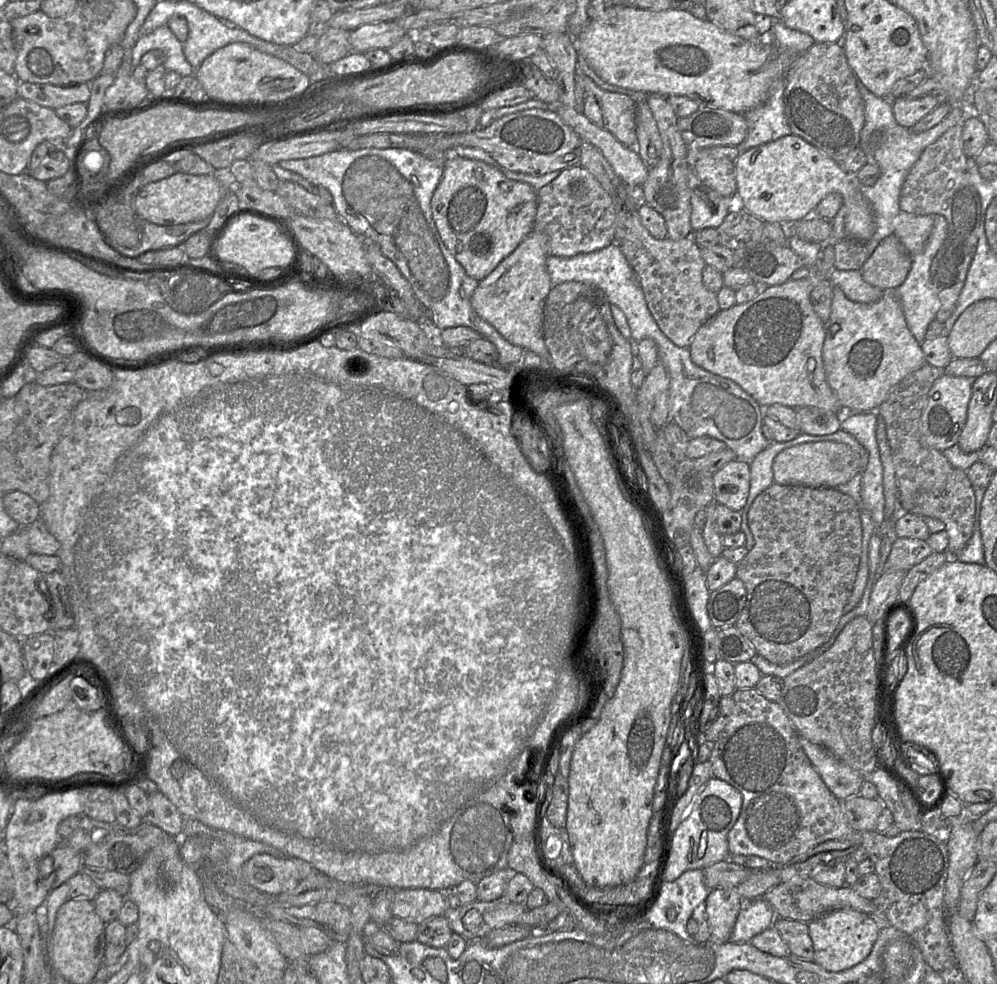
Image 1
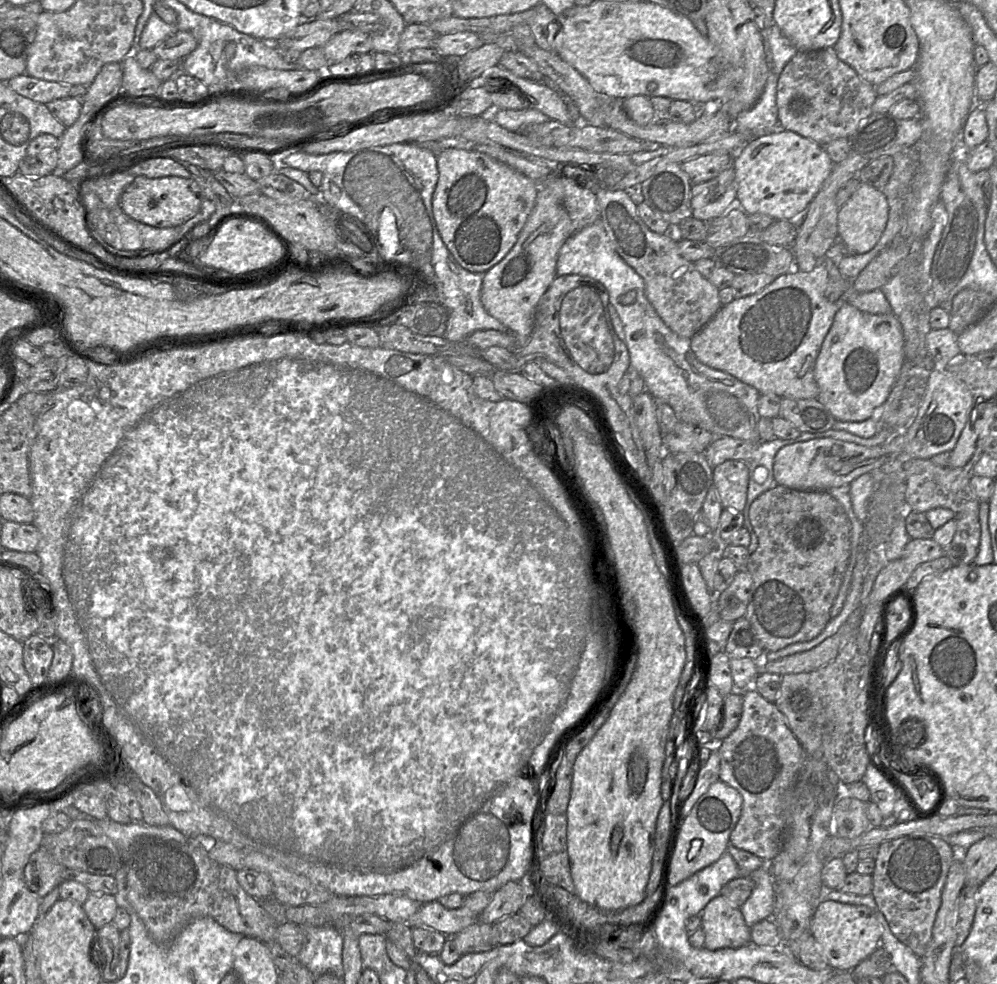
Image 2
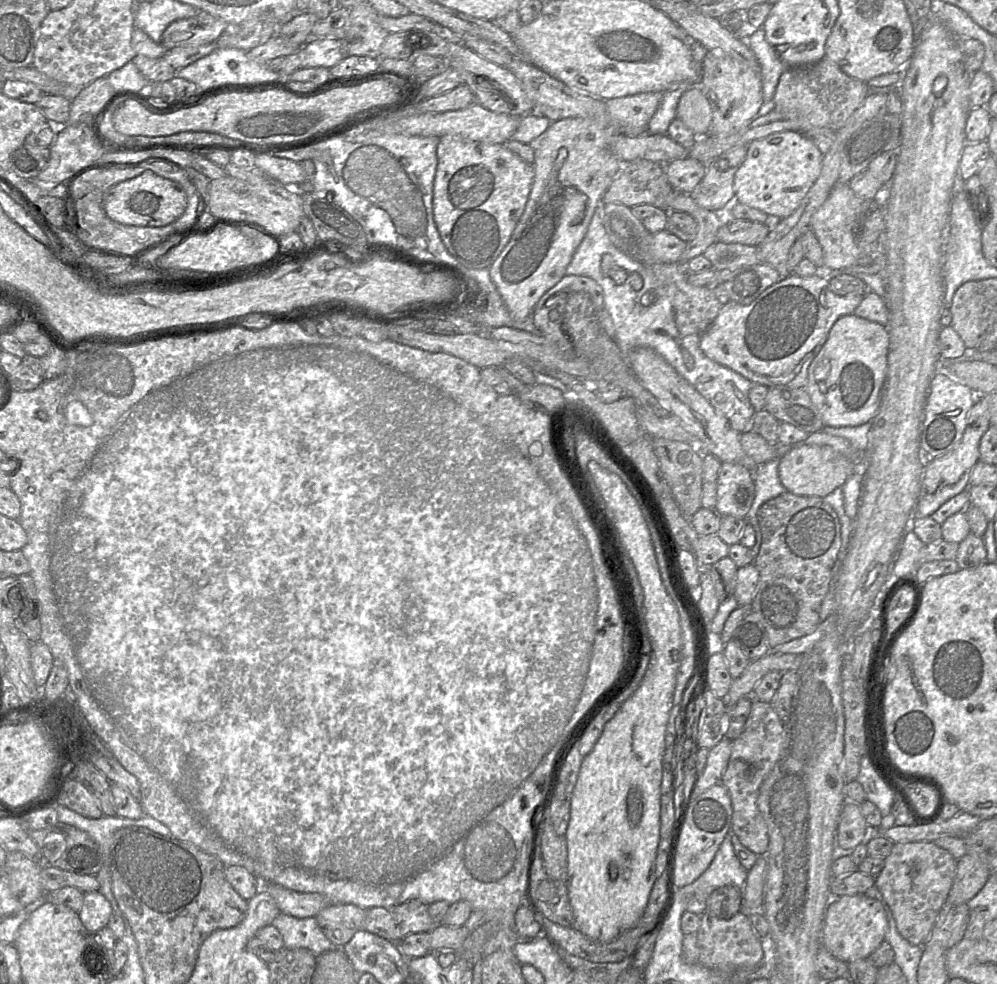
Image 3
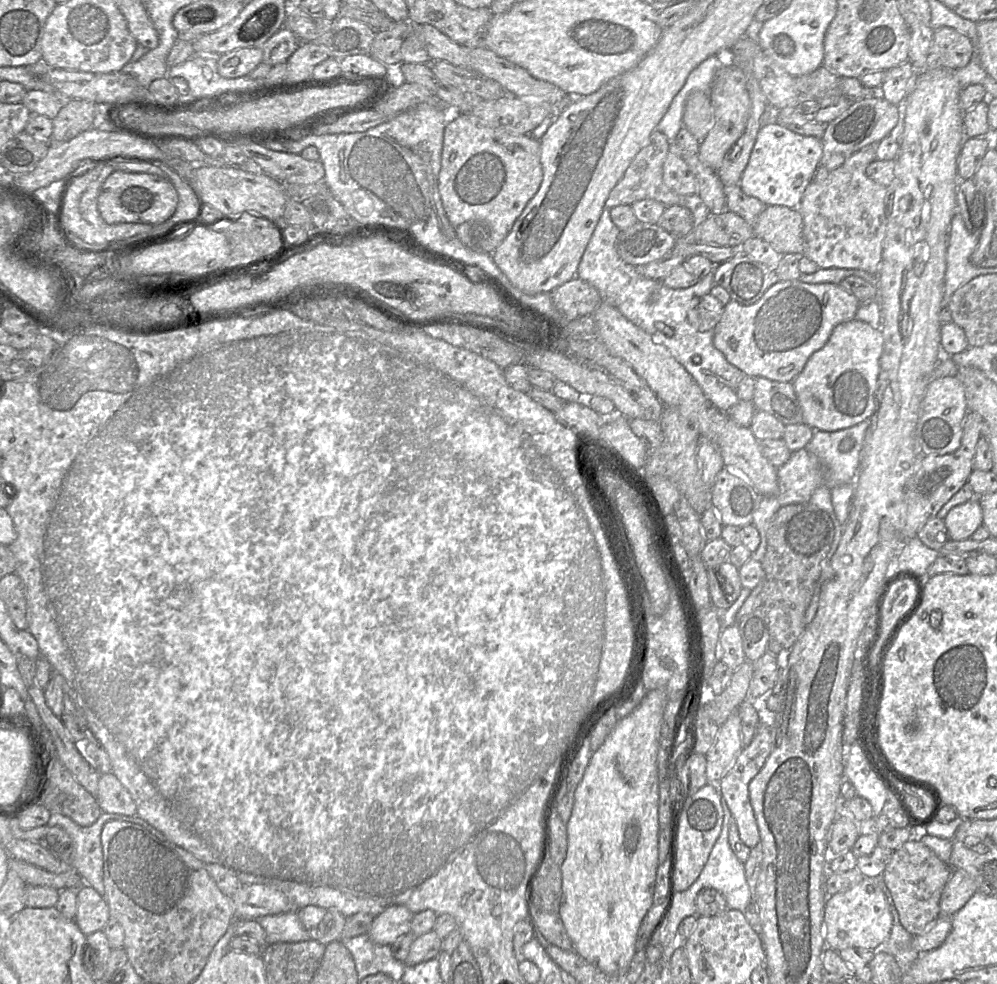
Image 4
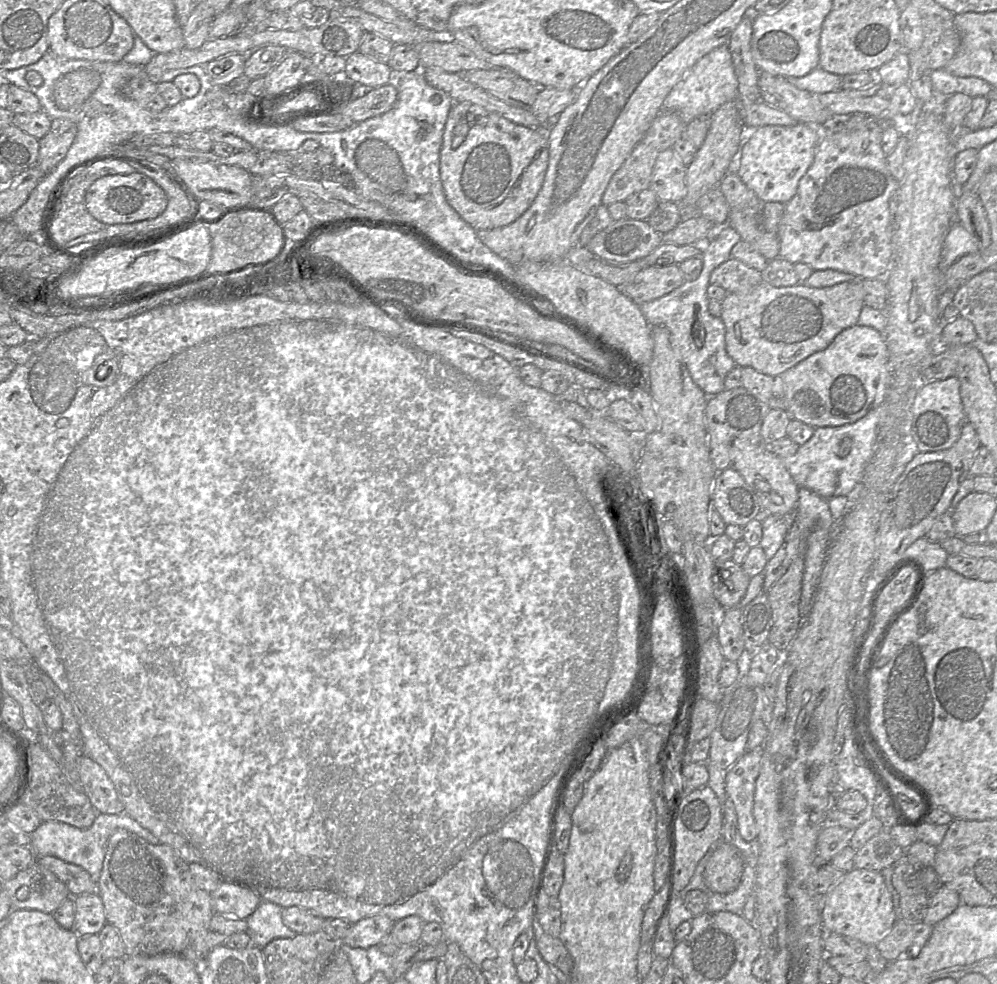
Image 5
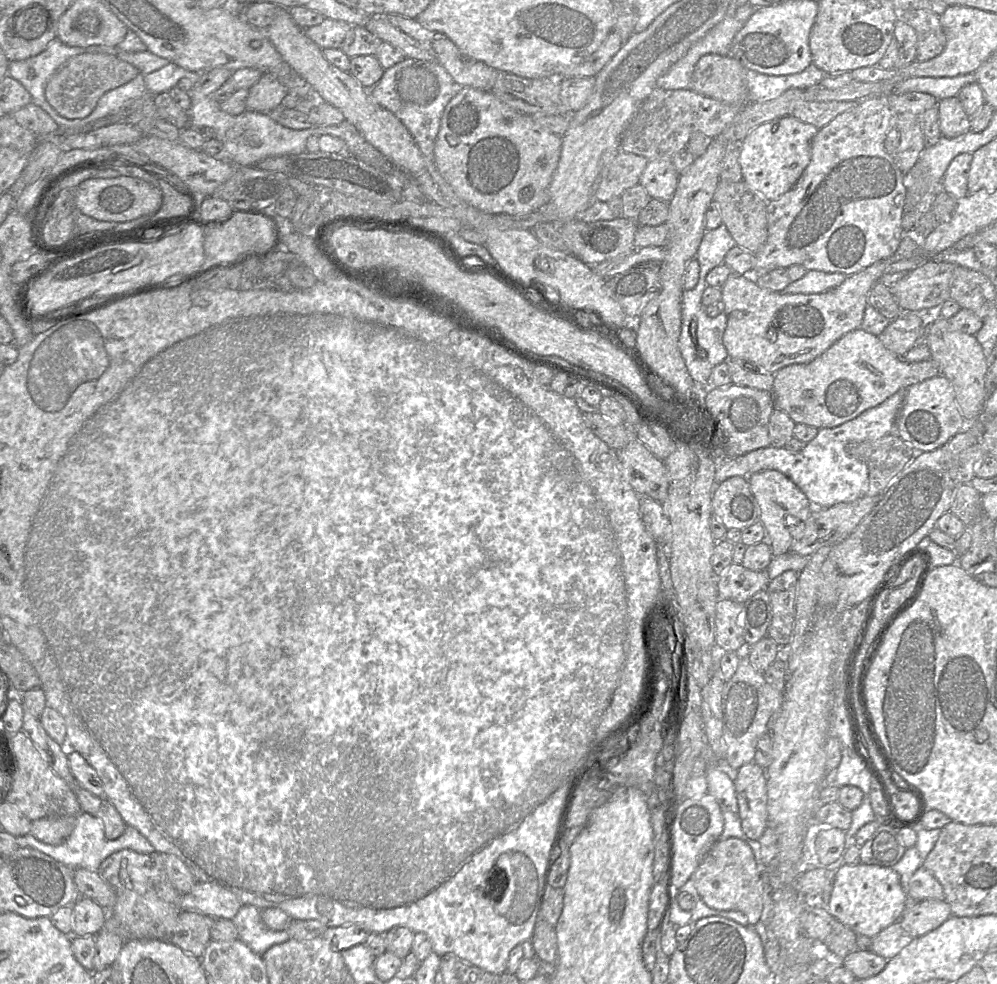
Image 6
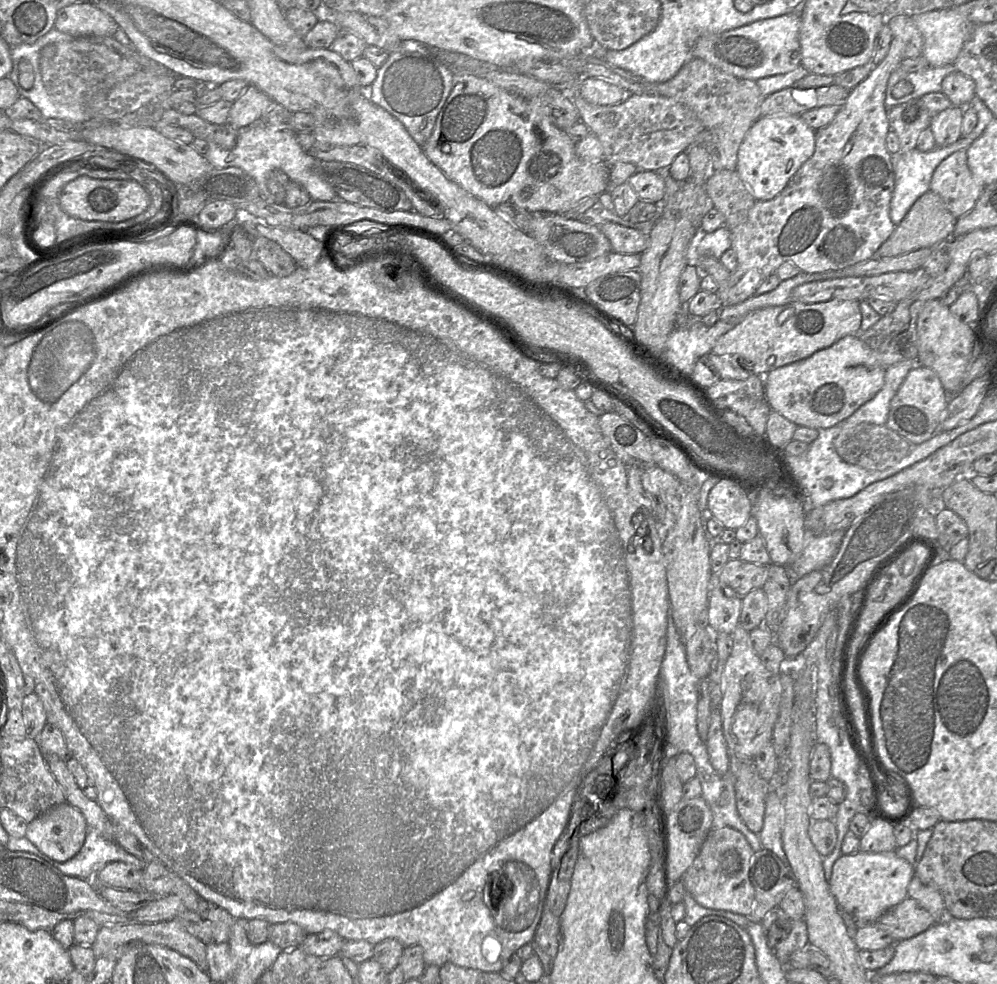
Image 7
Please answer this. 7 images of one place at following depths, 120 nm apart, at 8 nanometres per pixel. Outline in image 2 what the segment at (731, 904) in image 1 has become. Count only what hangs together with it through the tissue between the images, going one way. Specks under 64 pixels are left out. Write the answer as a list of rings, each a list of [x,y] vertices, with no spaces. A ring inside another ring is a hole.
[[[717,895],[705,906],[701,919],[701,927],[705,933],[704,948],[708,950],[739,948],[751,943],[751,927],[746,924],[742,912],[721,895]]]

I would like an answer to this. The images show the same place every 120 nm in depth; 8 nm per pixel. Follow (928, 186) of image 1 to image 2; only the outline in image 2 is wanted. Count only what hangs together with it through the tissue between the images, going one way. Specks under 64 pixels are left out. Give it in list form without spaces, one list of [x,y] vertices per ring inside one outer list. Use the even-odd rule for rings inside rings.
[[[955,158],[942,184],[940,201],[947,211],[948,220],[942,231],[931,264],[931,288],[925,296],[929,309],[939,307],[947,300],[950,291],[966,272],[976,246],[978,213],[972,201],[961,188],[959,176],[956,172]]]

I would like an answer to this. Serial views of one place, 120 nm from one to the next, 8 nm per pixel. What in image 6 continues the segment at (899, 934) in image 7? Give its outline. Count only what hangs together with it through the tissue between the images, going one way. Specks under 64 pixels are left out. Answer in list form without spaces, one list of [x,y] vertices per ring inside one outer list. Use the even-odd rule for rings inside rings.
[[[944,899],[923,900],[908,904],[897,922],[915,938],[936,929],[951,915],[951,908]]]

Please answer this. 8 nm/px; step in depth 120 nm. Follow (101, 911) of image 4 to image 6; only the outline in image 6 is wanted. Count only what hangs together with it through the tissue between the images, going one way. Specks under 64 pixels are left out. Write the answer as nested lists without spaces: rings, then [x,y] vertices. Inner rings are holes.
[[[79,898],[73,905],[74,937],[95,936],[100,933],[108,918],[108,911],[94,900]]]

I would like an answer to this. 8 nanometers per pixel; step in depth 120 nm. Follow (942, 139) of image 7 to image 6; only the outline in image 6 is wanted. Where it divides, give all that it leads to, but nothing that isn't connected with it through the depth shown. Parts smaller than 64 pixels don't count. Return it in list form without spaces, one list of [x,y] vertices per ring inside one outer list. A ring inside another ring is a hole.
[[[958,97],[945,98],[937,103],[941,136],[955,138],[970,131],[970,121]]]

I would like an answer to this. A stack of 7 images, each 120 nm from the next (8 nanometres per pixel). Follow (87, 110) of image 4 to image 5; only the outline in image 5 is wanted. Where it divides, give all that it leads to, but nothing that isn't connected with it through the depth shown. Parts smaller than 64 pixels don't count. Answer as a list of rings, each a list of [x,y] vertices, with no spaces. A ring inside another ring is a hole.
[[[52,119],[48,133],[39,140],[39,154],[36,165],[44,175],[50,173],[63,161],[77,135],[77,125],[70,119]]]

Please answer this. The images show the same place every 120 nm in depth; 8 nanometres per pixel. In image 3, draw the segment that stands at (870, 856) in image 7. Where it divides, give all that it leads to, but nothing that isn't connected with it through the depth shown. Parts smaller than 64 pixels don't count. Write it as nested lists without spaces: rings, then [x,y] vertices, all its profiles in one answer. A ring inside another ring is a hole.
[[[863,894],[832,897],[827,905],[823,928],[822,945],[839,960],[846,963],[867,958],[884,941],[888,922],[884,908],[876,899]]]

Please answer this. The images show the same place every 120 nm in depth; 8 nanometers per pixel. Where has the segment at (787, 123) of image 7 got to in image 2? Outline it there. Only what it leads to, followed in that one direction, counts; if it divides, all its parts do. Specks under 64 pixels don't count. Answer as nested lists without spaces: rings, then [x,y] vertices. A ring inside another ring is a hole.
[[[779,128],[769,134],[751,138],[734,155],[733,167],[737,196],[735,207],[742,208],[748,215],[761,213],[779,220],[801,221],[803,213],[830,175],[834,163],[823,146],[794,131]]]

